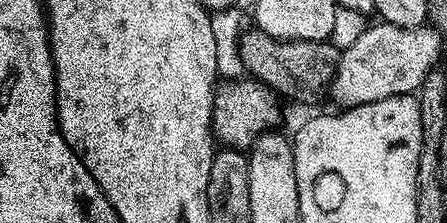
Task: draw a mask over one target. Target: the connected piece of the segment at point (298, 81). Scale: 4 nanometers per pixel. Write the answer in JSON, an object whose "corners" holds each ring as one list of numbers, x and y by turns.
{"corners":[[258,30,245,31,239,48,243,67,254,79,258,80,260,84,266,84,272,92,280,97,288,96,289,99,300,100,303,104,315,104,323,95,324,97,328,95,341,53,338,47,335,49,327,40,278,40]]}

